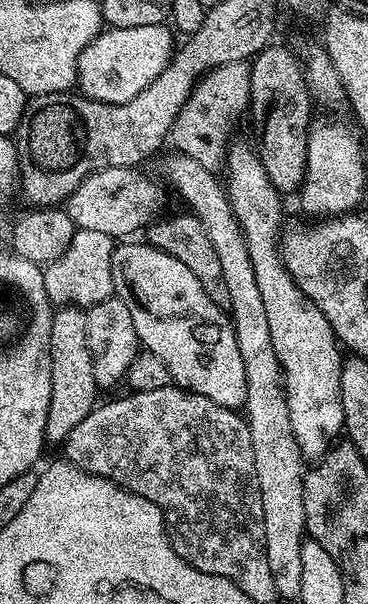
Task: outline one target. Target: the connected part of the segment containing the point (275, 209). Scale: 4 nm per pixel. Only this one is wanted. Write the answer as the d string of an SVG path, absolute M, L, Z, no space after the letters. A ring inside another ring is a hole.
M236 143L228 148L223 164L223 186L241 226L259 293L263 293L267 325L271 325L271 345L275 345L275 353L279 357L295 441L301 446L302 456L320 457L338 442L345 430L341 400L343 351L327 317L323 317L303 289L295 285L281 260L282 192L271 185L271 177L267 177L267 169L263 169L256 150L252 146L244 147Z

